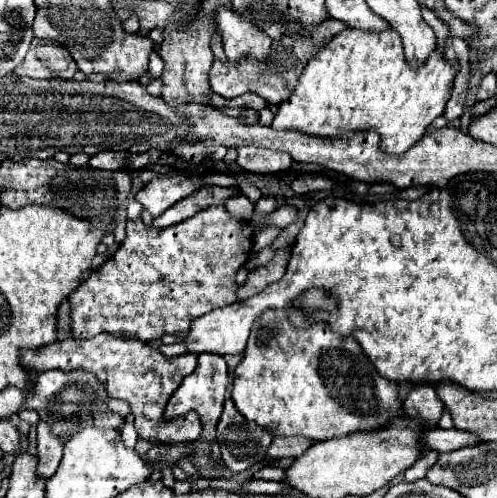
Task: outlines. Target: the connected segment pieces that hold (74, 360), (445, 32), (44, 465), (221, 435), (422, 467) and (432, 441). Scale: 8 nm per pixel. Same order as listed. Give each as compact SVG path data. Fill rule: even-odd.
M99 334L89 340L67 338L67 340L57 340L53 344L47 344L39 350L21 350L19 360L23 368L27 368L29 372L47 372L47 370L91 372L99 382L103 382L111 398L119 398L129 404L131 414L135 416L135 428L139 436L145 440L187 442L187 440L197 440L203 432L201 420L195 412L187 412L171 420L163 418L171 392L175 392L181 386L183 378L195 370L197 366L195 354L187 352L181 356L165 358L159 350L151 348L149 344L135 342L133 338L115 338L111 334Z
M421 6L421 14L423 19L432 27L435 35L436 35L436 43L437 43L437 50L441 52L441 54L445 54L446 50L446 40L449 37L449 29L445 25L445 23L439 19L434 12L429 10L425 6Z
M39 422L37 426L37 452L39 452L39 474L45 478L51 478L59 462L63 458L63 442L51 432L51 426L47 422Z
M233 400L225 402L221 420L217 424L217 442L221 458L227 468L243 472L257 462L263 462L275 434L267 428L245 420L235 408Z
M419 460L419 462L417 462L417 466L411 466L411 468L403 474L403 480L405 480L405 482L415 482L415 480L423 478L423 476L425 476L427 466L429 466L429 464L427 464L425 460Z
M431 428L425 434L425 448L429 450L437 450L437 452L451 452L451 450L459 450L465 446L475 446L477 442L481 442L479 438L475 438L475 434L467 432L467 430L443 430L443 428Z

